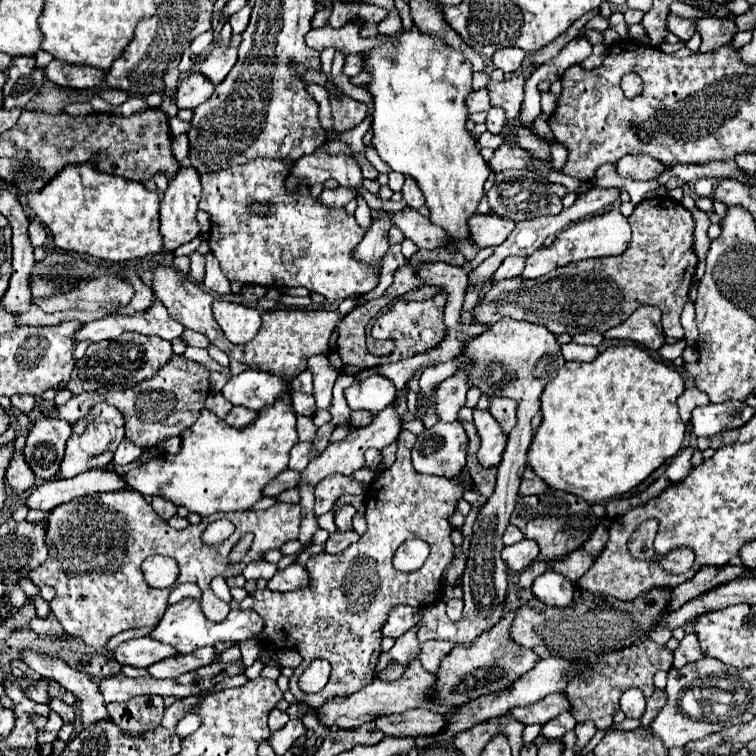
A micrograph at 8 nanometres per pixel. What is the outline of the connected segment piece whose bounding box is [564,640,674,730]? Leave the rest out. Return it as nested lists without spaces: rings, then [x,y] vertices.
[[[638,642],[630,647],[616,652],[600,656],[600,662],[594,666],[594,676],[588,680],[574,678],[564,694],[568,700],[572,700],[572,716],[578,722],[594,722],[598,730],[608,730],[614,724],[614,710],[618,708],[618,700],[624,690],[628,688],[640,688],[644,696],[648,698],[654,692],[654,674],[658,670],[669,670],[673,664],[673,652],[658,646],[655,642]]]

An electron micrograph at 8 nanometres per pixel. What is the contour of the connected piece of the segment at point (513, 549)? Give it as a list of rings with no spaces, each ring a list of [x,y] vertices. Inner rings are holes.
[[[524,538],[514,546],[506,546],[502,552],[502,558],[506,560],[508,568],[516,572],[522,572],[524,568],[528,568],[538,556],[540,556],[540,546],[536,546],[536,540],[528,540],[528,538]]]

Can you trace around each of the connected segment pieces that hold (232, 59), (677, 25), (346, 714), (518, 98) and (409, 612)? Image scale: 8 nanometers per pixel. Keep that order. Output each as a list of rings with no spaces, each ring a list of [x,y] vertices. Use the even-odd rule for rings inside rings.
[[[216,46],[212,48],[212,52],[198,64],[198,70],[204,72],[204,76],[208,76],[212,80],[212,84],[220,84],[226,74],[232,70],[232,66],[236,64],[236,48],[222,48]]]
[[[674,14],[668,16],[668,30],[672,34],[676,34],[682,42],[688,42],[690,36],[696,32],[696,26],[692,20],[684,20],[684,18],[678,18]]]
[[[414,660],[410,668],[402,674],[400,680],[380,680],[374,678],[370,684],[366,684],[362,690],[350,694],[350,696],[336,696],[328,700],[325,705],[317,710],[317,717],[320,723],[326,726],[338,726],[338,728],[358,728],[364,722],[372,722],[376,716],[392,714],[392,712],[406,712],[410,708],[428,708],[436,710],[440,714],[446,714],[450,708],[444,706],[432,706],[428,700],[428,692],[432,682],[436,680],[434,674],[426,672],[420,664],[420,660]]]
[[[510,78],[506,82],[490,80],[486,88],[490,92],[490,104],[502,106],[506,110],[506,122],[512,124],[524,98],[524,78]]]
[[[394,606],[388,612],[388,620],[386,620],[382,632],[384,632],[384,636],[398,638],[404,632],[408,632],[420,618],[422,616],[420,616],[418,608],[412,608],[412,606]]]

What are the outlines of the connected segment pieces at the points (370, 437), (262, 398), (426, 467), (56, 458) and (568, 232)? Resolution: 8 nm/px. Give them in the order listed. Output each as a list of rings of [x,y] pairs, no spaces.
[[[390,404],[386,406],[382,412],[378,412],[372,422],[368,426],[362,426],[362,428],[354,428],[342,442],[332,442],[316,460],[312,460],[308,464],[308,468],[302,472],[302,482],[306,484],[312,484],[316,486],[324,476],[330,476],[330,474],[344,474],[344,476],[352,476],[352,472],[356,472],[358,468],[364,466],[364,450],[368,448],[384,448],[388,444],[392,444],[398,434],[402,432],[402,426],[404,426],[404,416],[400,416],[396,412],[396,404]]]
[[[246,370],[230,378],[222,388],[222,394],[234,406],[262,410],[266,406],[272,406],[274,400],[282,398],[288,390],[290,386],[278,376],[272,376],[268,372]]]
[[[438,422],[424,430],[412,450],[412,464],[422,474],[458,476],[466,464],[468,438],[462,424]]]
[[[40,418],[34,422],[28,432],[24,458],[38,478],[48,480],[58,474],[64,456],[64,444],[70,434],[72,428],[62,418]]]
[[[610,210],[606,214],[596,214],[596,216],[584,218],[580,222],[574,222],[572,226],[562,230],[550,246],[540,248],[532,256],[528,256],[522,276],[538,278],[538,276],[544,276],[546,272],[554,270],[556,266],[564,266],[564,264],[570,264],[570,262],[578,262],[578,260],[586,260],[586,258],[616,256],[616,254],[622,254],[628,248],[628,244],[630,244],[630,224],[622,216],[620,210]]]

